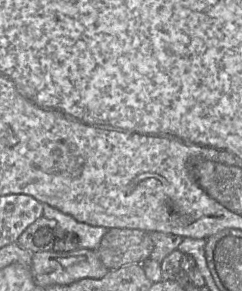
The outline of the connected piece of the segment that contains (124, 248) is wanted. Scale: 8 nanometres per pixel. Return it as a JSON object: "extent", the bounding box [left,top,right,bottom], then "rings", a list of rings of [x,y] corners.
{"extent":[96,228,152,270],"rings":[[[110,228],[103,235],[96,255],[108,270],[147,260],[152,252],[150,234],[139,229]]]}

